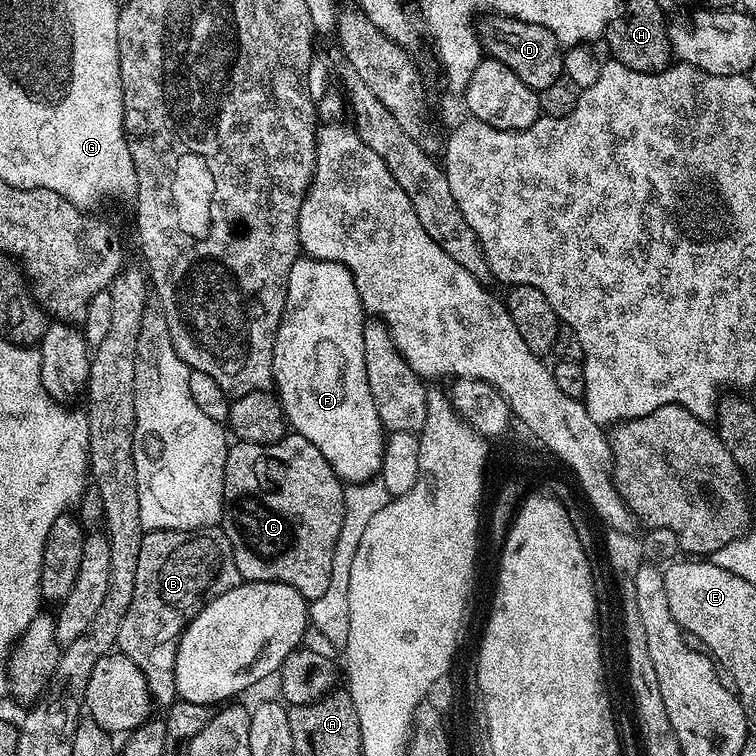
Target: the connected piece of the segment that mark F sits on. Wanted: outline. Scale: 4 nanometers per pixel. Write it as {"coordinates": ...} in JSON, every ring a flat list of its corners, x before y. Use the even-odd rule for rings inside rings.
{"coordinates":[[297,258,290,270,284,313,272,351,272,383,291,431,314,442,334,474,348,484,362,484,377,475,384,458,386,429,380,420,370,382,366,378,364,325,366,309,358,294,352,271,333,260]]}

